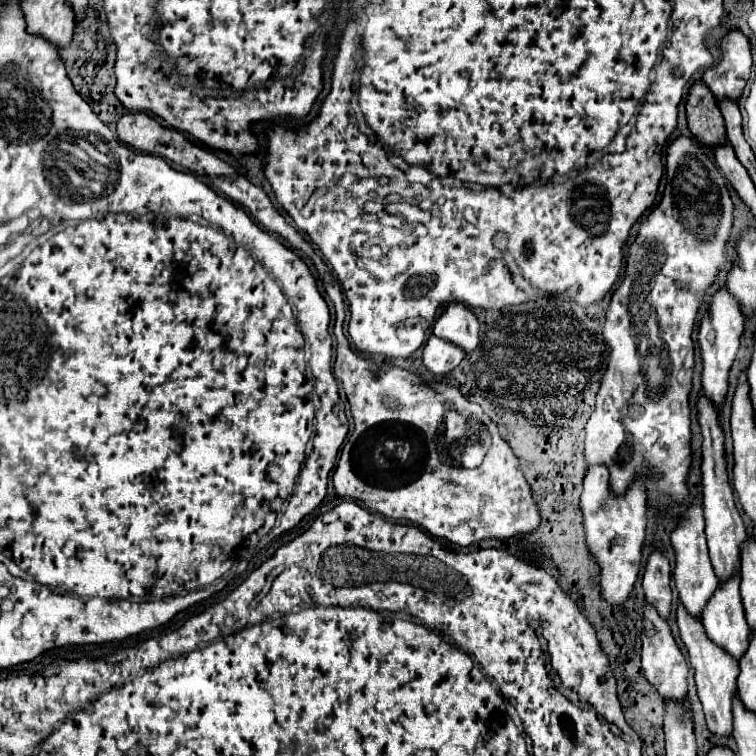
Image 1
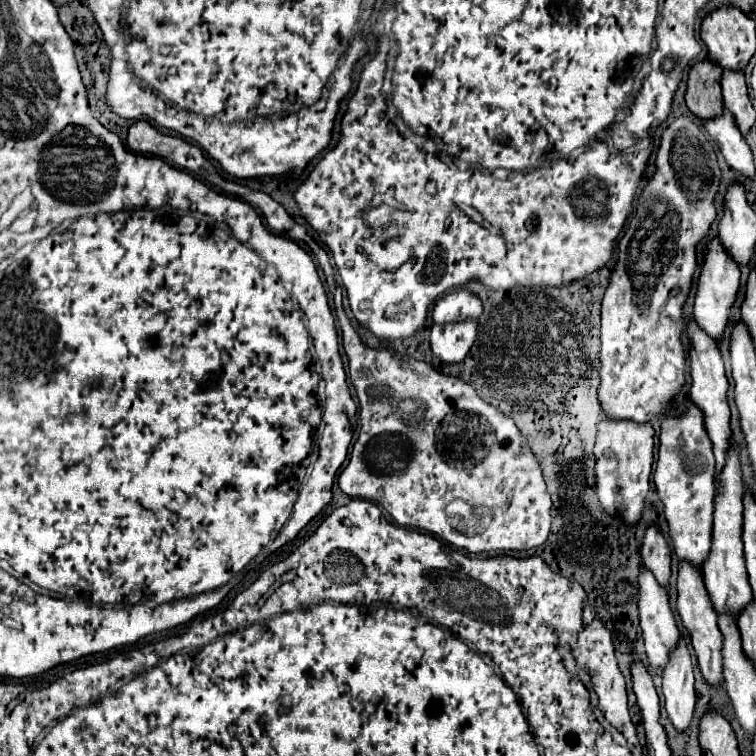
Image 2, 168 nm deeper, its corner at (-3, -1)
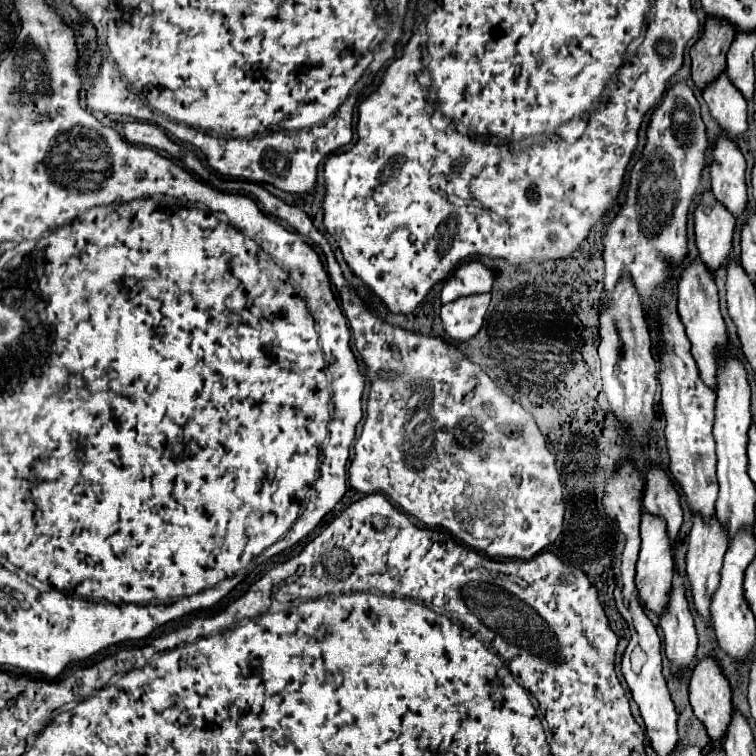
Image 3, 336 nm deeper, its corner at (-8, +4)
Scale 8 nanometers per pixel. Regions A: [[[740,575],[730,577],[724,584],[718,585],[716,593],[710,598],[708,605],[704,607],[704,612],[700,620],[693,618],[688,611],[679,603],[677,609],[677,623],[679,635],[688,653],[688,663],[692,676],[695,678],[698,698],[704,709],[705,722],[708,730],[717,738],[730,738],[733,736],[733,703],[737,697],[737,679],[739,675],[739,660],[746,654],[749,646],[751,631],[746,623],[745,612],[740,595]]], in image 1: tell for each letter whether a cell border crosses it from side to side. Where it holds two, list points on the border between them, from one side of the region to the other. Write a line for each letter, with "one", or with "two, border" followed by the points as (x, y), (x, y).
A: two, border (700, 620), (706, 635), (738, 661)

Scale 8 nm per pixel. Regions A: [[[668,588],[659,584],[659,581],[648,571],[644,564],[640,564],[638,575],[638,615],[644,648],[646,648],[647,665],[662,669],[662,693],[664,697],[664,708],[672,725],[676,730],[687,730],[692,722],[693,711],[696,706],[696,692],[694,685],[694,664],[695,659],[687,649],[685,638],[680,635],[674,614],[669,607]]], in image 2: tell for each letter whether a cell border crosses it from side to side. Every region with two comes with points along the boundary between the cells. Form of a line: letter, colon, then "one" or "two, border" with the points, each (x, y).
A: two, border (680, 635), (676, 645), (669, 652), (669, 659), (662, 670)

